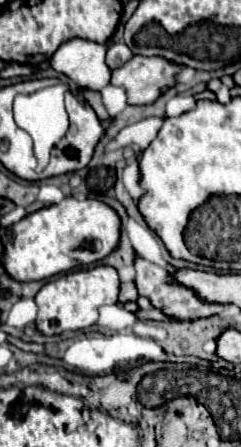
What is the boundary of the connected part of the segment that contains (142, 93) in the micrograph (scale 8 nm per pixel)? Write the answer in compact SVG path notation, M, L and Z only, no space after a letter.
M134 55L122 67L112 71L110 83L126 91L130 105L150 105L166 89L174 87L186 65L176 65L164 57Z

